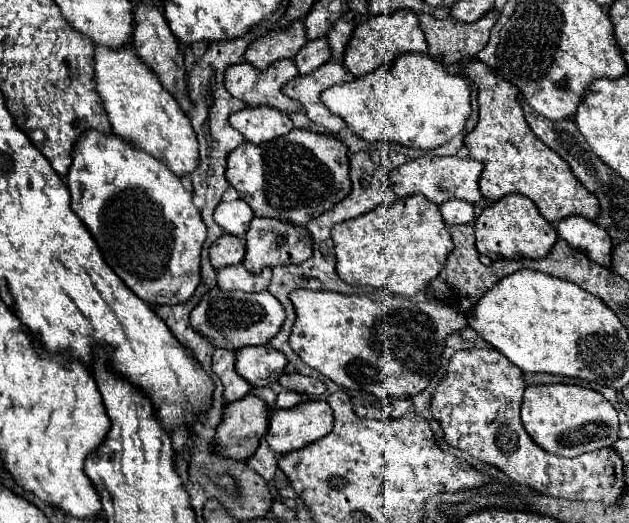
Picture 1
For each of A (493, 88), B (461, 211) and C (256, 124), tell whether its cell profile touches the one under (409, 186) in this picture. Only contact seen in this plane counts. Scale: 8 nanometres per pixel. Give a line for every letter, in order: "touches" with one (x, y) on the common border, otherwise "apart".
A: touches (480, 173)
B: touches (457, 198)
C: apart

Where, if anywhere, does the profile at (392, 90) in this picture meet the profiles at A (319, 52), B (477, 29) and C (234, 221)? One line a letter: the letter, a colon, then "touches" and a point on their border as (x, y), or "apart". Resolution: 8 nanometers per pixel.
A: apart
B: touches (436, 57)
C: apart

